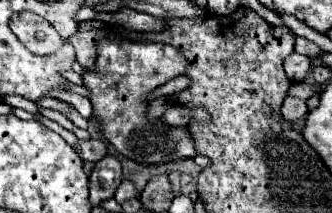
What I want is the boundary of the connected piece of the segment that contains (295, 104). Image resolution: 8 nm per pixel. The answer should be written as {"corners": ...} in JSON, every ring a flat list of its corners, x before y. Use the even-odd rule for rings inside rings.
{"corners":[[285,95,283,107,281,107,281,113,283,113,285,119,299,121,301,117,305,117,307,111,309,111,309,109,307,109,307,103,305,103,305,101,301,101,301,99,293,97,293,95]]}

